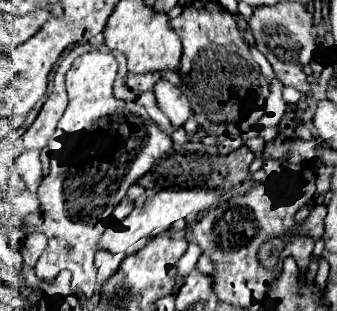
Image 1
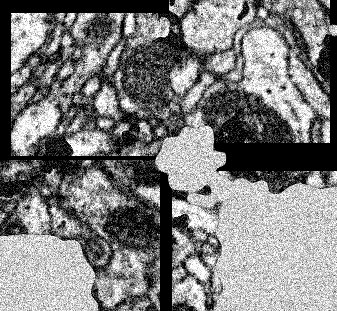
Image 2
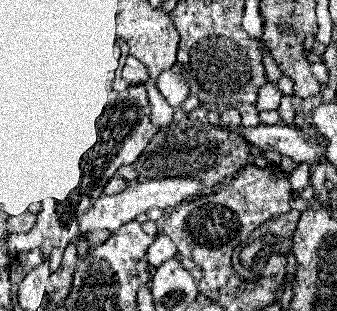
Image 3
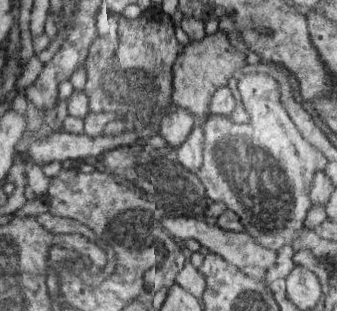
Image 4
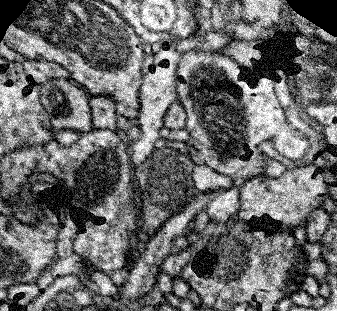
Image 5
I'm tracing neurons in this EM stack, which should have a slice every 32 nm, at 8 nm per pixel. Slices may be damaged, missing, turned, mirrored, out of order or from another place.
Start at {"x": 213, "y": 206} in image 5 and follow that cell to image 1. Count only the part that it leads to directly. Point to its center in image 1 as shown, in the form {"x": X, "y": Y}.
{"x": 173, "y": 102}

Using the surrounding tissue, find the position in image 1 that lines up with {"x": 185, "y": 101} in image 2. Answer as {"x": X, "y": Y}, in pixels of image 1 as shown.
{"x": 169, "y": 130}

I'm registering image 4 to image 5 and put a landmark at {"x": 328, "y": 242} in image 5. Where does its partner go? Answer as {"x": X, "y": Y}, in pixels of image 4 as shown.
{"x": 189, "y": 10}

